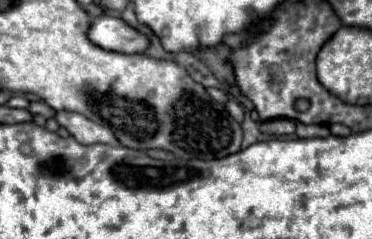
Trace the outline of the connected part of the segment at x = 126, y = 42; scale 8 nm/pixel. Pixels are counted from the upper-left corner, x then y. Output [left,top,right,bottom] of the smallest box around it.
[89,16,149,54]

